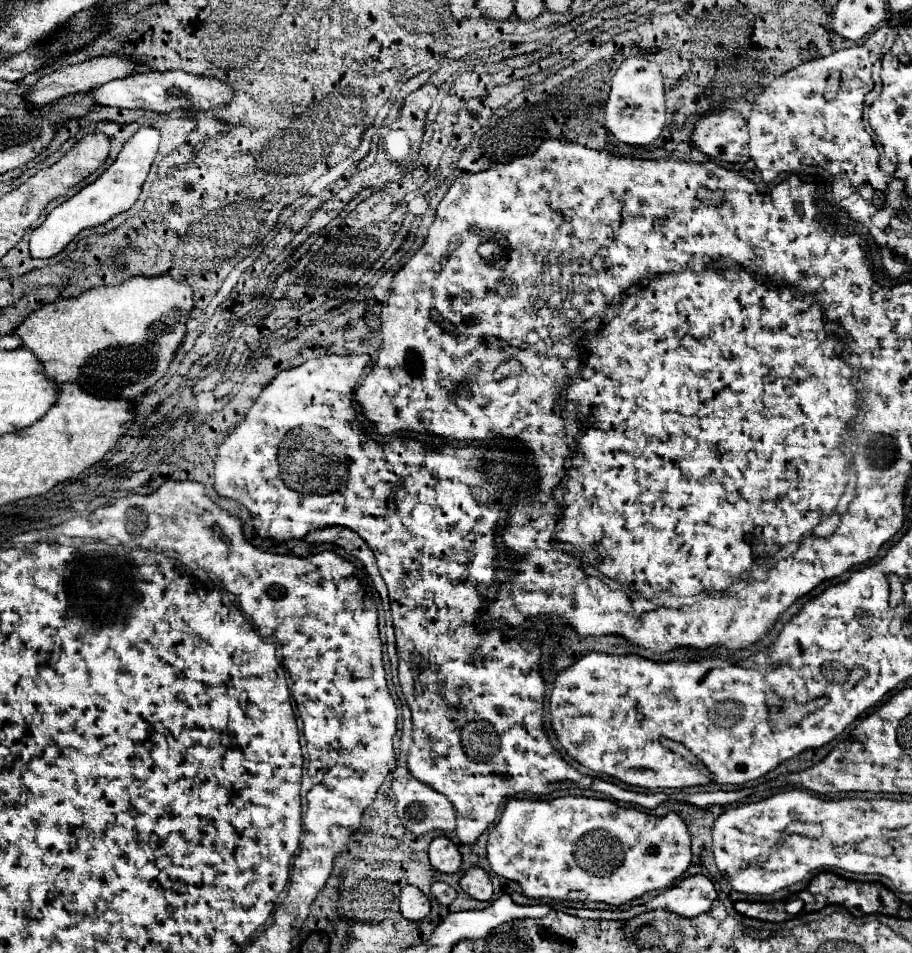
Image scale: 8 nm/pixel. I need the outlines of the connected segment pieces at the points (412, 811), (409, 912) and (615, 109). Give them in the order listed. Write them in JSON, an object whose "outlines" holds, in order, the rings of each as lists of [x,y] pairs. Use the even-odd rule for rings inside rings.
{"outlines":[[[[402,706],[402,746],[400,746],[400,756],[398,756],[398,766],[394,770],[394,780],[392,780],[392,790],[394,790],[394,796],[396,796],[396,810],[398,810],[398,818],[400,822],[404,824],[406,830],[410,830],[414,836],[422,836],[430,830],[444,830],[444,832],[450,832],[454,830],[456,826],[456,810],[452,808],[452,802],[436,792],[432,786],[428,784],[422,784],[420,780],[416,780],[408,766],[406,766],[406,750],[408,750],[408,740],[410,740],[410,734],[412,734],[412,722],[410,722],[410,710],[408,706]],[[408,736],[408,738],[406,738]]],[[[404,886],[400,892],[400,912],[406,920],[420,922],[430,914],[430,900],[416,886]]],[[[642,56],[626,58],[614,74],[612,90],[606,102],[608,130],[620,142],[632,146],[648,146],[660,136],[664,128],[664,118],[666,118],[666,104],[664,104],[664,82],[660,66]]]]}

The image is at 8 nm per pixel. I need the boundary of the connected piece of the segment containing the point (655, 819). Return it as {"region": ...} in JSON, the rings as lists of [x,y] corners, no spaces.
{"region":[[[564,796],[554,800],[510,798],[502,818],[488,836],[488,862],[492,872],[520,882],[524,894],[530,898],[588,900],[620,906],[644,892],[670,888],[672,882],[686,872],[690,860],[690,834],[676,812],[654,816],[638,808],[624,808],[610,800],[586,796]]]}

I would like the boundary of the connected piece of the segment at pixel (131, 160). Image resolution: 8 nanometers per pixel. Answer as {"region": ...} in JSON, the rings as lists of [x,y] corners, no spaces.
{"region":[[[140,126],[138,132],[122,146],[118,158],[106,168],[92,184],[84,186],[80,192],[76,192],[72,198],[56,206],[46,220],[32,230],[30,234],[30,256],[32,258],[52,258],[58,252],[64,250],[64,246],[84,228],[104,224],[112,216],[132,208],[132,204],[138,200],[140,186],[148,176],[148,170],[152,166],[152,160],[158,152],[158,142],[160,142],[160,130],[152,126]]]}

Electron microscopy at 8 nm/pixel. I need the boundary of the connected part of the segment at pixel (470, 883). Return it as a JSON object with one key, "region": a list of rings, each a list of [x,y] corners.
{"region":[[[472,866],[462,878],[460,878],[460,888],[470,894],[476,900],[490,900],[492,898],[492,884],[488,872],[484,872],[478,866]]]}

